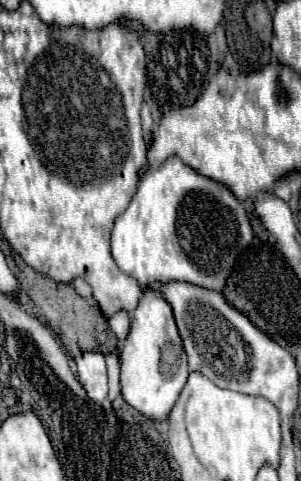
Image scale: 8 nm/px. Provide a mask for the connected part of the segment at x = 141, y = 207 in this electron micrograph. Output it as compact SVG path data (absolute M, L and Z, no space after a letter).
M171 156L159 168L147 170L141 176L131 204L123 214L115 218L111 230L111 256L117 262L119 270L139 280L143 288L153 282L189 282L221 292L239 252L247 248L251 240L251 224L243 204L235 200L235 196L223 184L197 174L177 156Z

